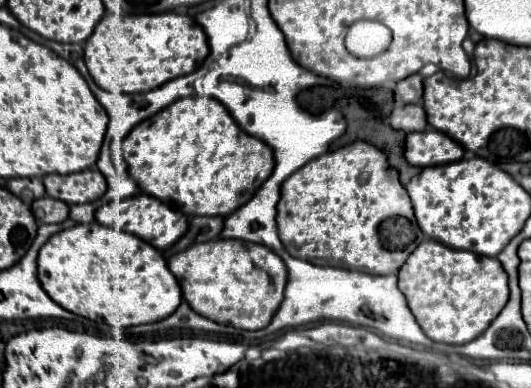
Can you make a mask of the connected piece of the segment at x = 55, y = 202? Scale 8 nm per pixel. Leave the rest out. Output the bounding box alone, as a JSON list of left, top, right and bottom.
[31,197,69,223]

